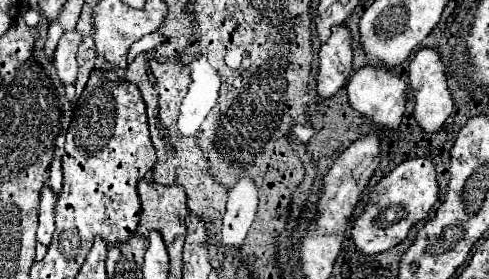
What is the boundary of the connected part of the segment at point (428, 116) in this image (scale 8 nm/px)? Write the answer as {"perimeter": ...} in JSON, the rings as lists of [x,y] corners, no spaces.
{"perimeter":[[[417,52],[415,58],[409,64],[409,84],[413,88],[413,118],[415,122],[423,128],[425,134],[433,134],[437,132],[445,120],[449,118],[451,110],[453,110],[453,98],[449,94],[447,88],[447,80],[445,80],[445,68],[441,64],[441,58],[437,52]]]}

